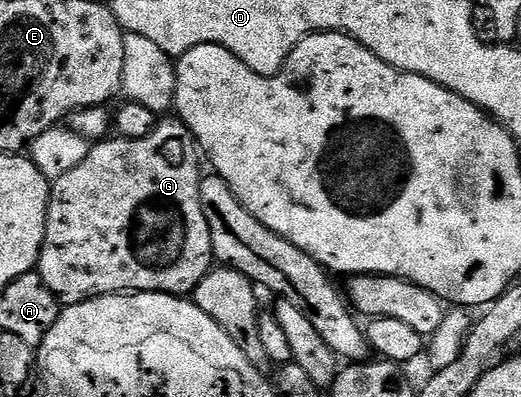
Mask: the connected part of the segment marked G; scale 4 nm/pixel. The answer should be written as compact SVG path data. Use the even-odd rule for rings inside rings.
M171 118L165 122L157 123L156 128L146 136L146 138L138 138L137 140L122 140L119 138L105 138L99 142L93 143L88 150L86 162L82 162L74 170L70 170L70 174L66 174L63 178L51 181L50 191L48 193L48 213L46 214L46 234L44 235L44 245L40 251L40 263L38 271L42 282L46 282L46 286L50 286L50 290L55 294L61 305L81 304L87 300L93 300L99 296L110 296L113 294L131 294L133 292L164 292L168 296L187 297L189 294L195 293L198 282L202 282L202 278L206 278L206 274L212 271L214 267L214 257L212 255L212 243L210 242L210 226L206 226L206 214L202 214L202 198L200 197L200 181L202 179L202 171L200 172L200 160L202 164L202 152L198 147L195 138L192 137L192 131L181 124L179 119Z

